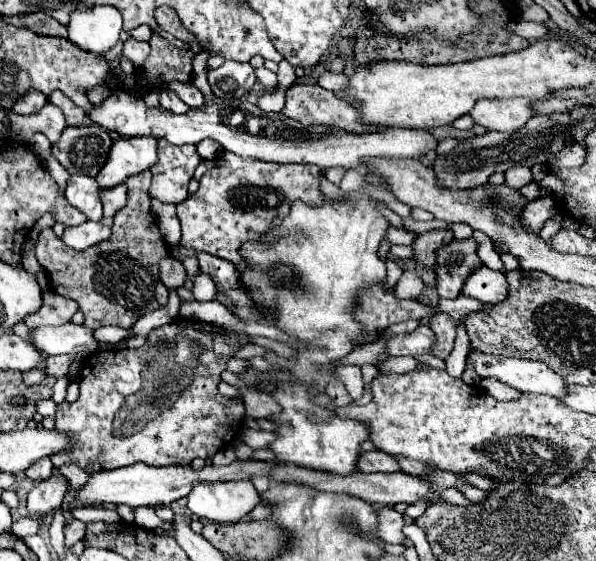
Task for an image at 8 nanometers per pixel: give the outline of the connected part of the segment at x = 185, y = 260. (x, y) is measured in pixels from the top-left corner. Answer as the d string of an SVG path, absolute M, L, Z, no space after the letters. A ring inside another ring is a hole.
M180 257L179 260L184 265L188 277L191 281L195 279L195 277L201 272L198 261L195 257Z

